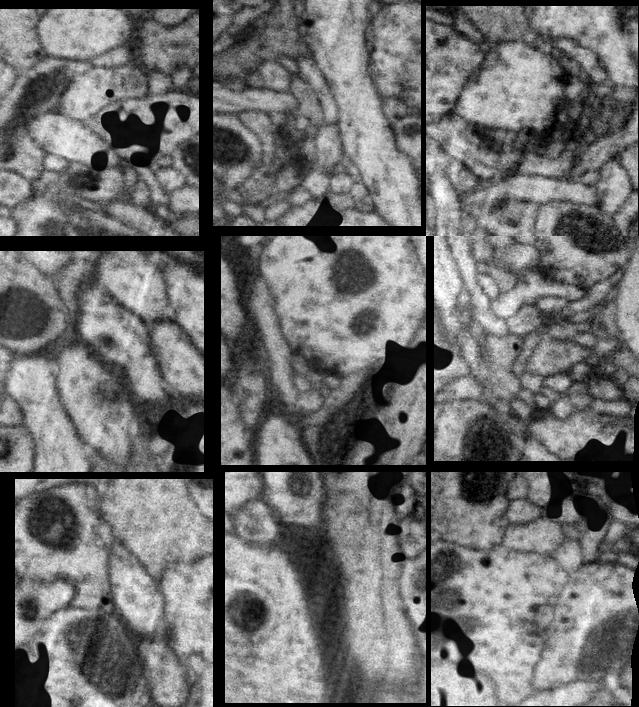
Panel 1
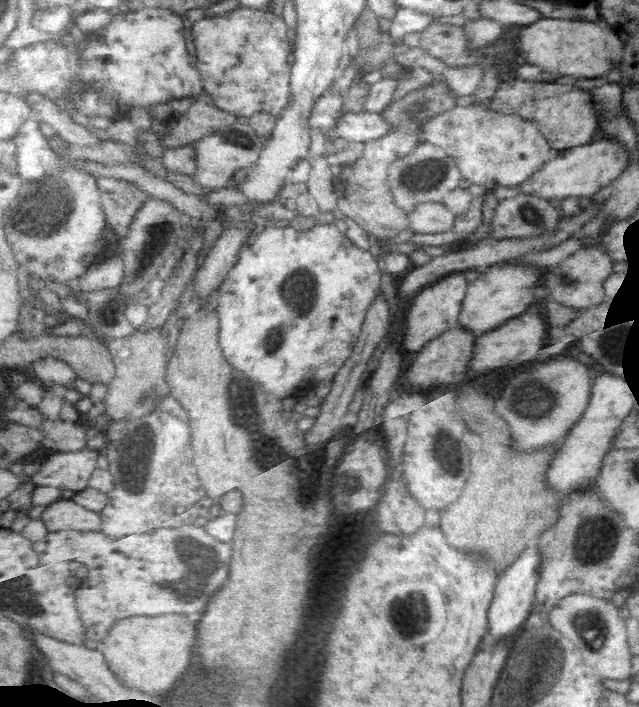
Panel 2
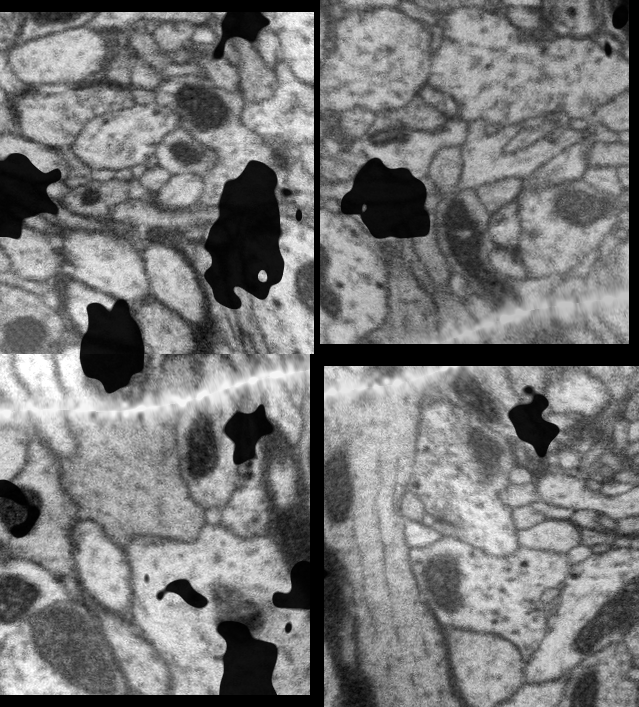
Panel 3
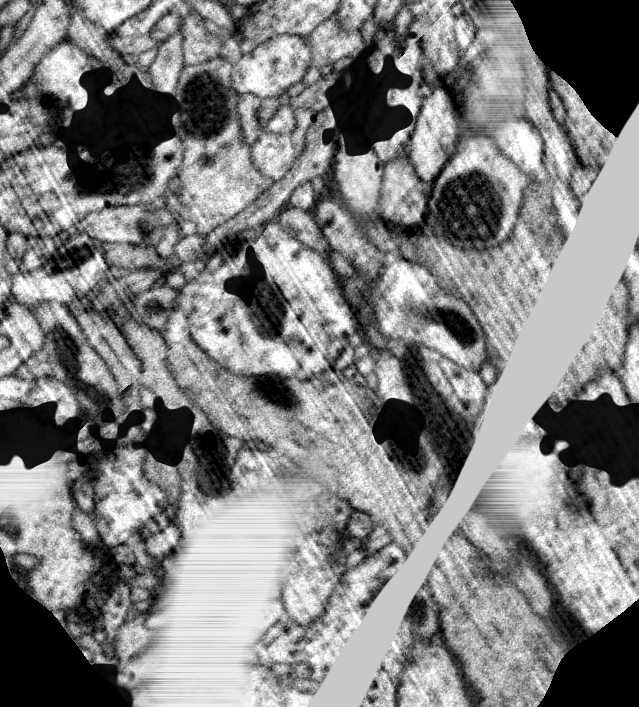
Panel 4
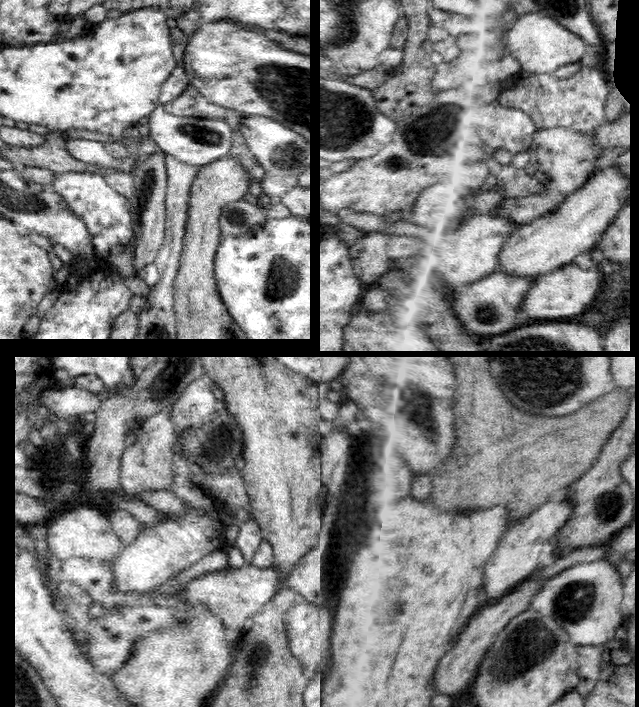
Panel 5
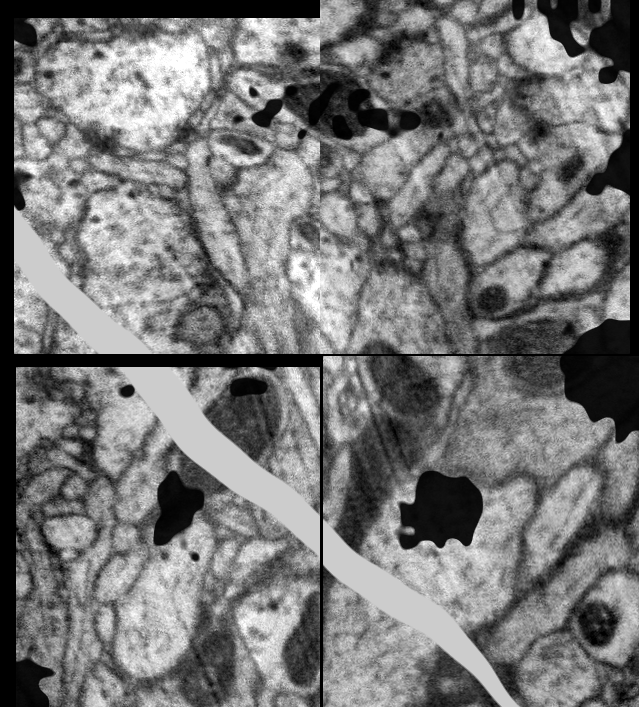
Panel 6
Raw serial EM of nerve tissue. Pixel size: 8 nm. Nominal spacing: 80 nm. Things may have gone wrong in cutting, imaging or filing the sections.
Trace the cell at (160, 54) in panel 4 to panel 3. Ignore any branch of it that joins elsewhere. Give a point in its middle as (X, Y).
(224, 76)

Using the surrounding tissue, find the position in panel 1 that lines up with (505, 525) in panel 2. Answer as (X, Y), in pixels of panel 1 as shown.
(145, 515)

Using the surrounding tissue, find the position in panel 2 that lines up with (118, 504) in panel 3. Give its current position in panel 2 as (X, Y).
(515, 516)

